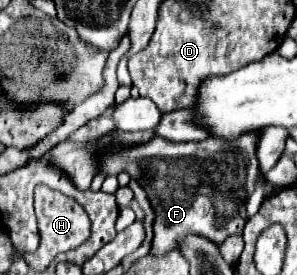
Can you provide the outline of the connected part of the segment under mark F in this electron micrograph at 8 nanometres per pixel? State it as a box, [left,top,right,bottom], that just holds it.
[95,131,259,257]

